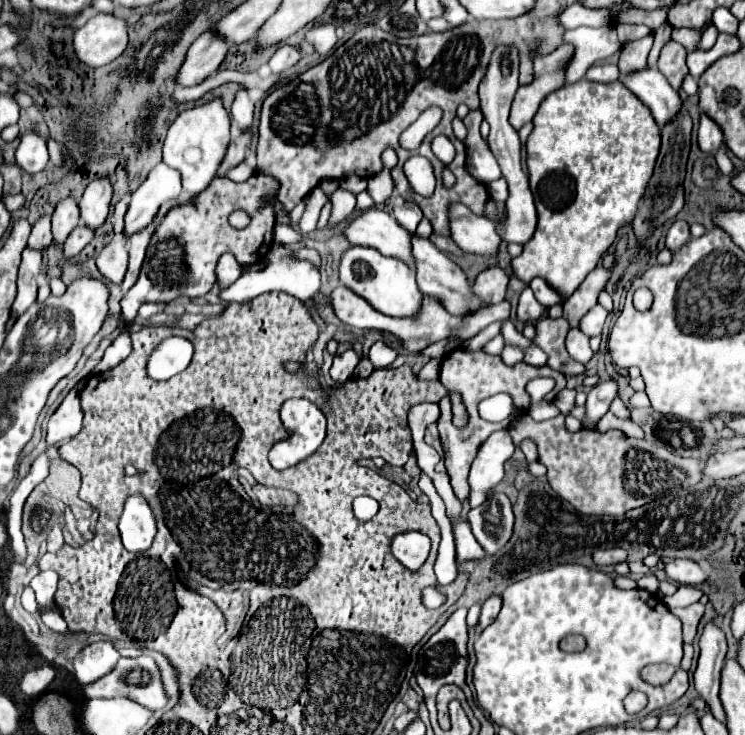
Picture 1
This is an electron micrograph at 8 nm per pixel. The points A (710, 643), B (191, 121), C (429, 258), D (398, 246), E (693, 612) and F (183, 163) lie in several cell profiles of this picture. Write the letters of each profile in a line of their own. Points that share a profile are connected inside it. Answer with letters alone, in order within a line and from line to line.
A
B F
C
D
E

